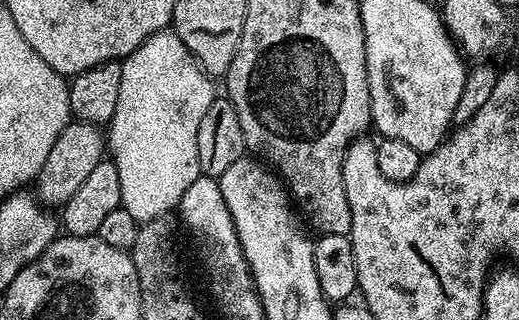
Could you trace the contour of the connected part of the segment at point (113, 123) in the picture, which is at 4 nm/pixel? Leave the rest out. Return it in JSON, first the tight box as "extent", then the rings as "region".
{"extent":[108,31,216,223],"region":[[[173,31],[153,33],[139,49],[121,62],[121,67],[119,98],[116,102],[115,114],[112,115],[108,124],[108,149],[112,154],[112,160],[116,163],[116,171],[120,171],[120,199],[122,200],[120,208],[128,211],[128,215],[132,215],[132,219],[136,219],[139,223],[145,223],[161,218],[166,215],[169,209],[171,211],[177,210],[178,204],[182,201],[184,191],[188,191],[188,187],[192,187],[192,183],[200,175],[200,159],[196,151],[196,134],[200,132],[200,123],[204,120],[208,107],[212,107],[212,103],[216,100],[216,93],[214,93],[215,82],[209,73],[203,71],[197,59],[188,51],[186,44]]]}

